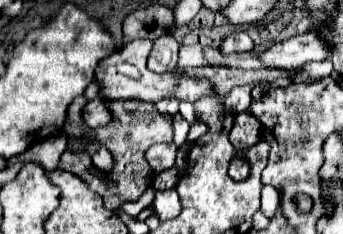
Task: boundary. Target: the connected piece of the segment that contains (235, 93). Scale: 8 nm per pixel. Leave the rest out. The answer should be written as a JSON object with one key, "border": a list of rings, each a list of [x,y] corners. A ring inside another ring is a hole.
{"border":[[[236,86],[232,88],[224,98],[222,98],[222,106],[228,110],[228,112],[234,112],[234,114],[240,114],[240,112],[248,112],[248,106],[252,102],[250,98],[250,90],[252,86]]]}

